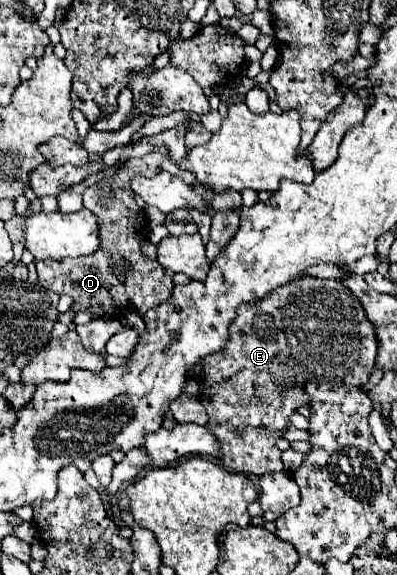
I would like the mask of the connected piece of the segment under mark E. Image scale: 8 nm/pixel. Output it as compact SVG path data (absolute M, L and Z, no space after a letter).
M314 276L300 278L288 286L282 286L280 290L274 290L254 306L240 306L238 316L230 326L230 340L226 348L202 360L206 372L202 378L200 402L210 418L206 428L216 434L222 448L222 458L218 462L226 470L256 476L284 470L280 450L274 444L290 426L290 416L296 414L300 406L308 406L304 384L326 382L332 386L362 386L372 374L374 360L374 328L368 322L360 300L340 280L320 280Z

